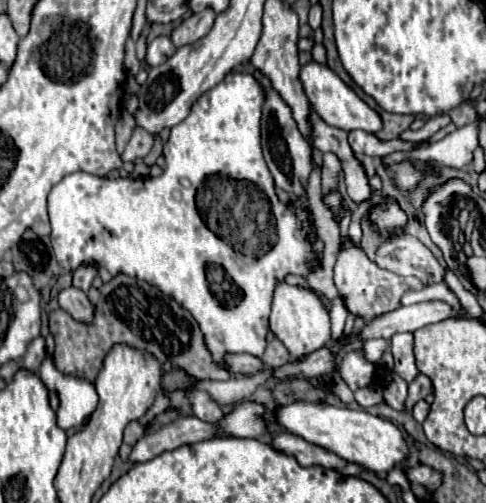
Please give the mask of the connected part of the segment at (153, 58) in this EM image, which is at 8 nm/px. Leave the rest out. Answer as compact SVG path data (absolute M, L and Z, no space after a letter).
M161 35L161 37L155 37L151 43L147 43L145 61L147 61L151 67L155 67L155 65L165 63L165 59L169 59L173 53L175 53L175 45L171 43L169 37Z

